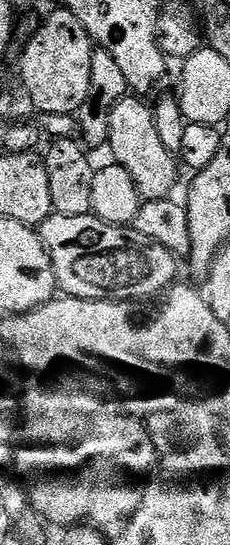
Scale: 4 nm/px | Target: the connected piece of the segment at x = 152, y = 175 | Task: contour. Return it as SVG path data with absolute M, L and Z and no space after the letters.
M126 94L111 109L111 121L109 122L108 150L113 150L112 158L131 177L137 186L142 200L164 199L169 191L177 183L177 167L179 159L176 154L168 151L159 139L159 129L156 128L154 108L144 103L144 98L136 94Z

